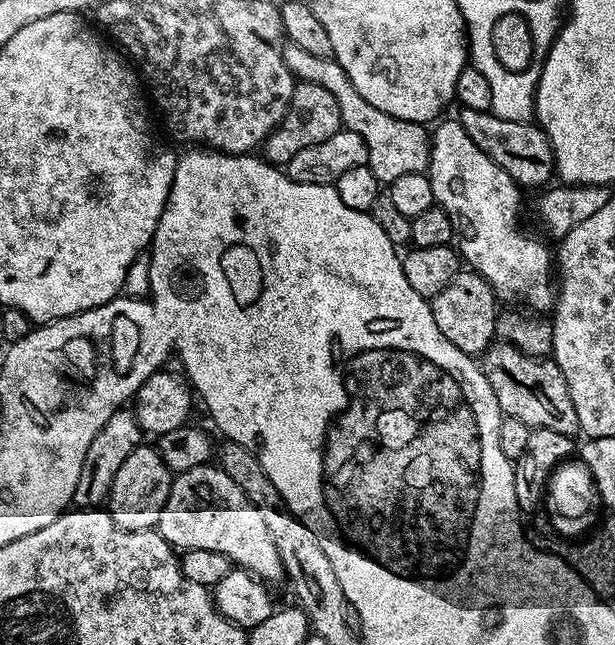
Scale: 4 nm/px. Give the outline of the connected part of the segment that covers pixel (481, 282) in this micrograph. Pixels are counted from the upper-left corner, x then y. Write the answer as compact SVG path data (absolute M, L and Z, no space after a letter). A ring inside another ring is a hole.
M471 270L457 272L450 286L446 286L446 290L442 290L442 294L435 296L430 303L434 322L438 322L438 330L442 330L442 334L446 334L446 338L468 356L479 357L497 339L496 291L489 286L486 278L482 278L477 272Z

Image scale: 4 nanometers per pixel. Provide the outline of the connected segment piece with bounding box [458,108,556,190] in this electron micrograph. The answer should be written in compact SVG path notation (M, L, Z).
M460 108L458 119L462 130L470 134L470 142L474 142L474 146L478 146L482 154L498 162L498 166L502 166L502 170L506 170L506 174L510 174L510 178L514 178L514 182L520 185L521 189L540 190L549 183L548 179L553 179L556 160L552 156L548 136L540 129L539 124L527 120L498 118L492 115L491 111L469 108Z

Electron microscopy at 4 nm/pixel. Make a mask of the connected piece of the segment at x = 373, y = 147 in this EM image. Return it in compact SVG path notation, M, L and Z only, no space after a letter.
M291 42L285 43L284 57L286 66L292 71L297 81L314 82L318 86L326 86L326 90L334 94L334 99L338 101L341 125L347 131L358 134L362 142L366 142L367 166L370 170L374 170L381 185L386 186L394 182L394 178L402 174L414 174L427 169L432 146L430 132L425 125L399 120L390 114L382 114L378 106L370 106L370 102L366 102L366 98L362 98L362 94L354 90L354 82L346 78L346 70L342 70L342 66L335 58L318 58L315 54L302 50L302 46Z

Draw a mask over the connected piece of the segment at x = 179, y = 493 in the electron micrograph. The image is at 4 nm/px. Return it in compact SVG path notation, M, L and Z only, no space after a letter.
M211 463L186 470L173 479L170 498L162 510L158 531L162 539L177 550L218 550L218 554L226 554L233 565L251 572L269 585L275 586L279 580L285 579L282 558L278 558L278 546L274 546L274 538L270 538L270 530L266 527L262 514L258 514L258 510L248 501L246 494L242 494L240 487L221 468Z

